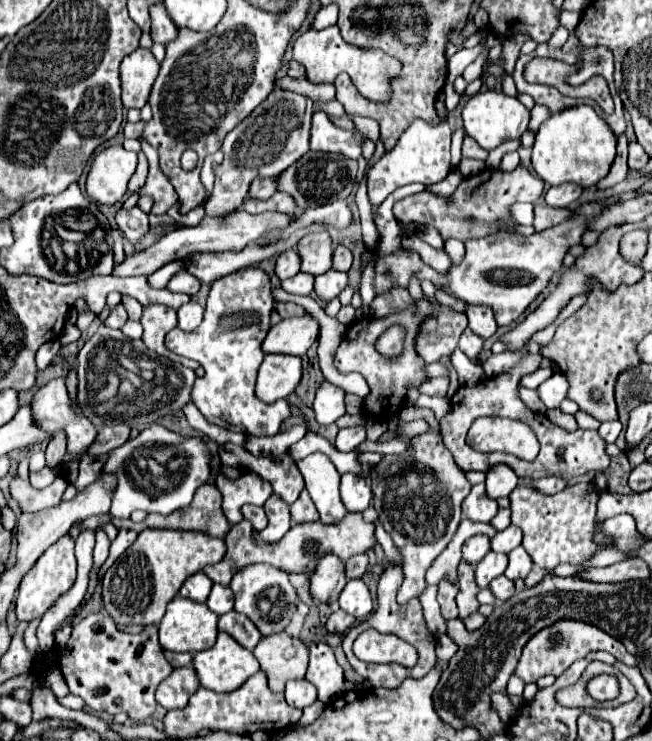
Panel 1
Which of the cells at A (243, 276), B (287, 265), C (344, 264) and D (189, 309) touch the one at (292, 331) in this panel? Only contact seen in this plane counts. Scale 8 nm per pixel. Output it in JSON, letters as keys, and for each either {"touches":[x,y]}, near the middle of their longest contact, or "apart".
{"A":{"touches":[263,340]},"B":"apart","C":"apart","D":"apart"}

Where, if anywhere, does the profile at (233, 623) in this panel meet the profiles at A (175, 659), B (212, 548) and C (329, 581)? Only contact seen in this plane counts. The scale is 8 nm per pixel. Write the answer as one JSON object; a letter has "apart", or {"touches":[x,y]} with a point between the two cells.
{"A":"apart","B":"apart","C":"apart"}

